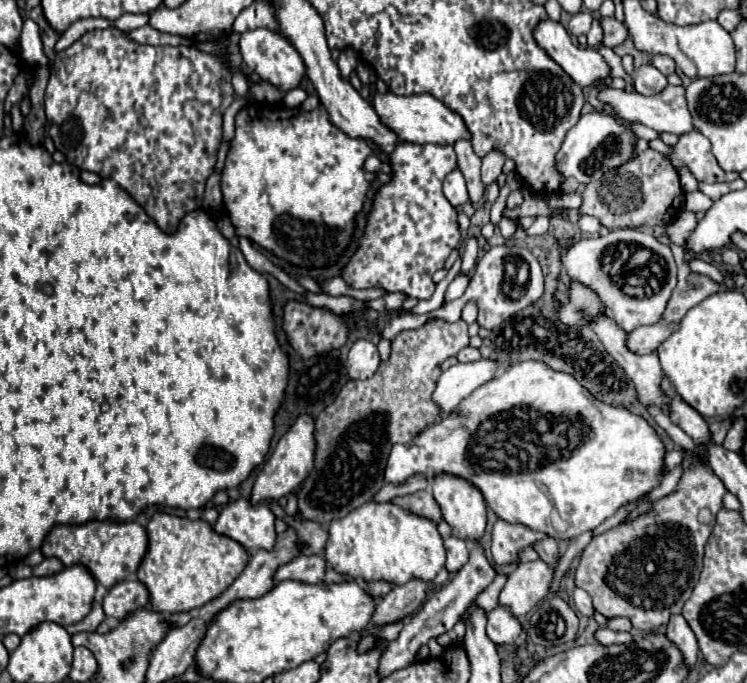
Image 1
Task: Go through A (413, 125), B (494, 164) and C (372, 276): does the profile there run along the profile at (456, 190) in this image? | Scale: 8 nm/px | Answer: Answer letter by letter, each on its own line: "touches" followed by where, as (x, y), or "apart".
A: apart
B: apart
C: touches (442, 189)

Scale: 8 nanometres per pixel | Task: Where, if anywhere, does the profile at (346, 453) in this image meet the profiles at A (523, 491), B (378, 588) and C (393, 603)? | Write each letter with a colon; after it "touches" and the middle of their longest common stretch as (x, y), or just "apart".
A: touches (388, 457)
B: apart
C: apart

